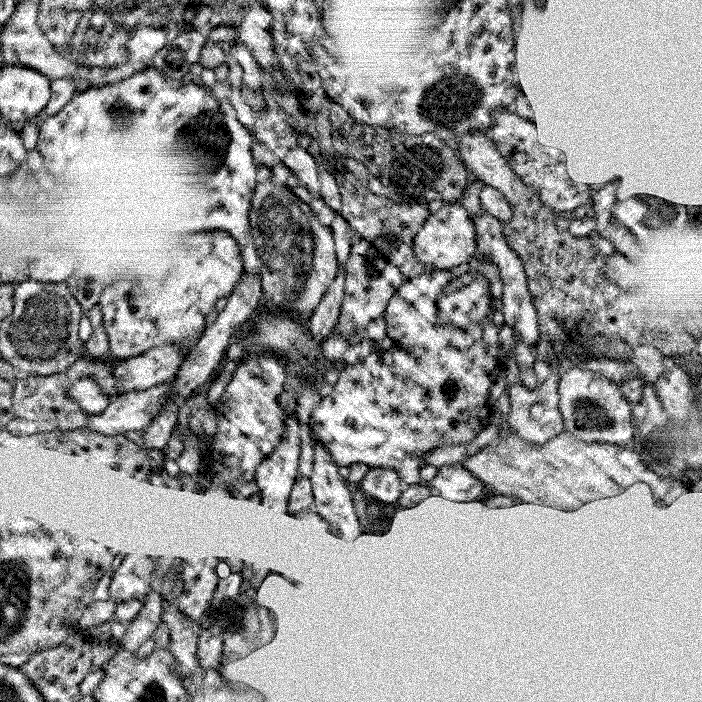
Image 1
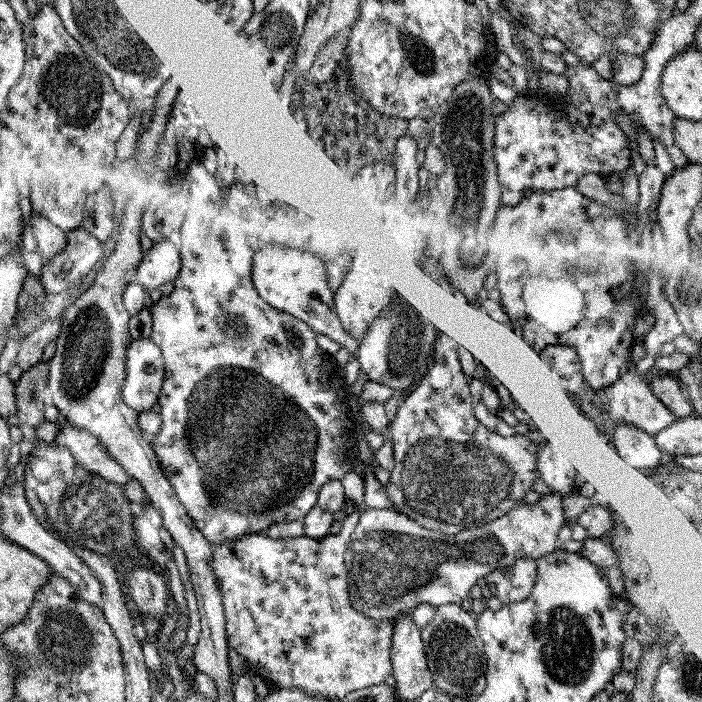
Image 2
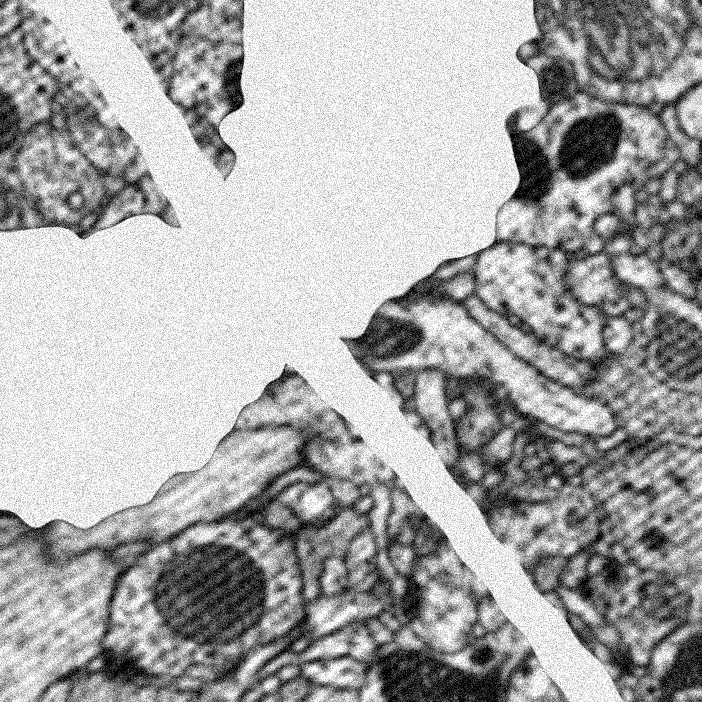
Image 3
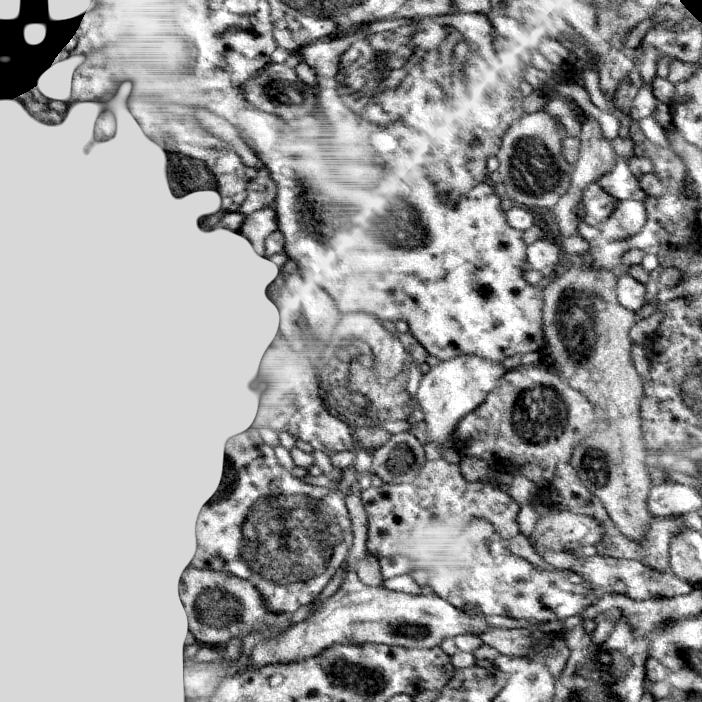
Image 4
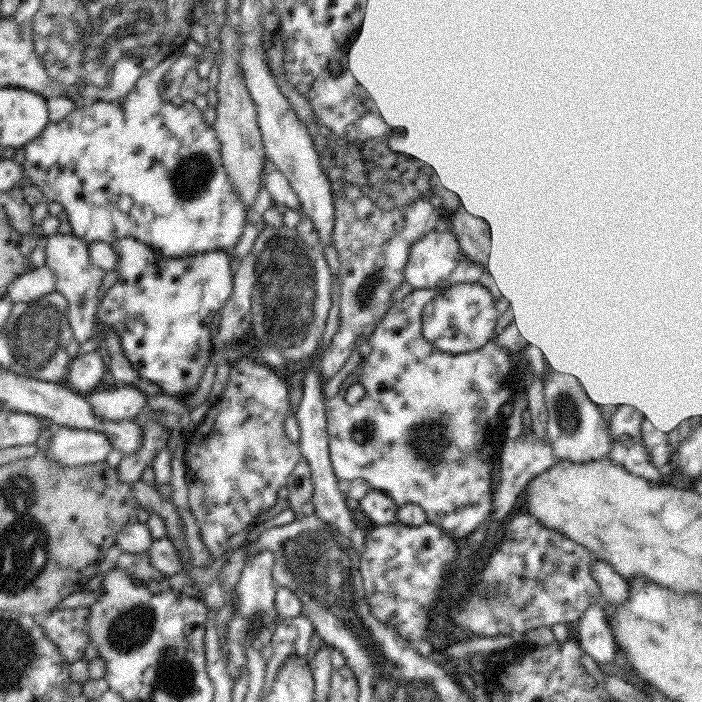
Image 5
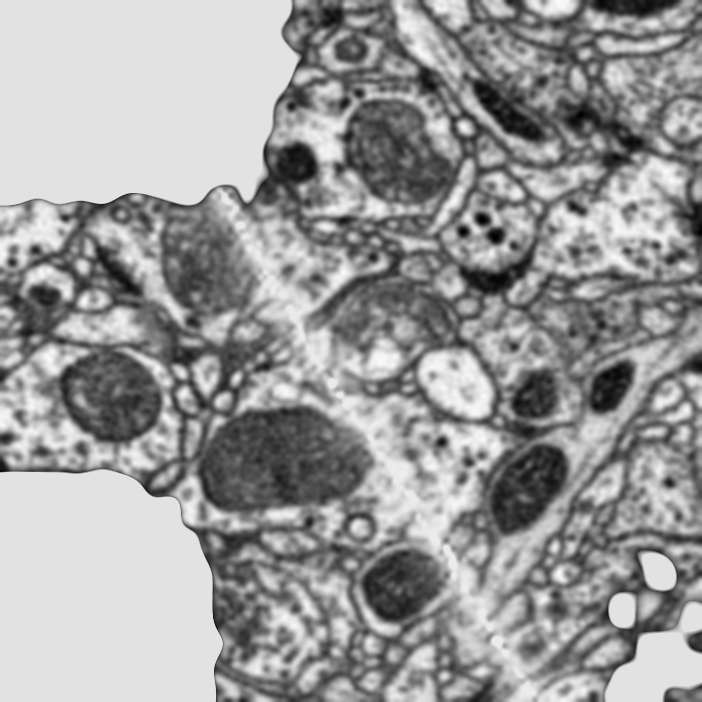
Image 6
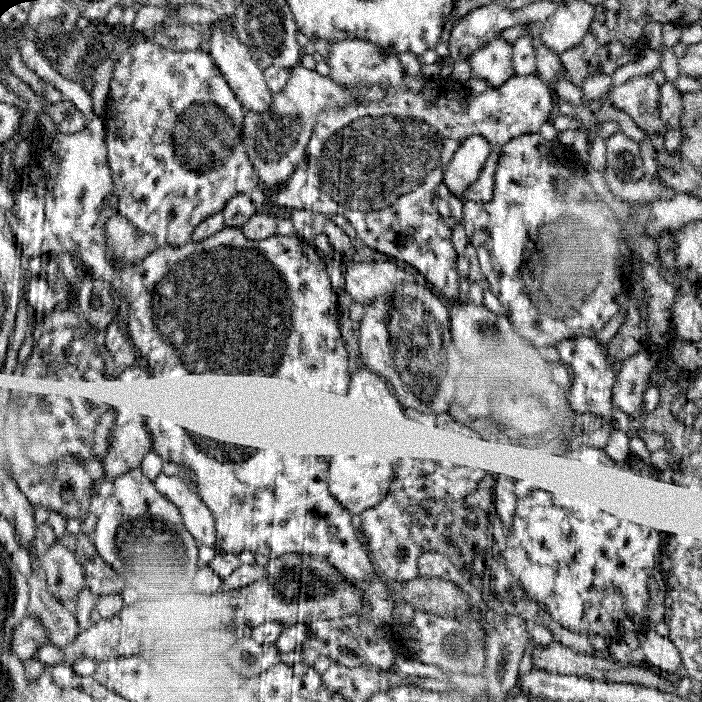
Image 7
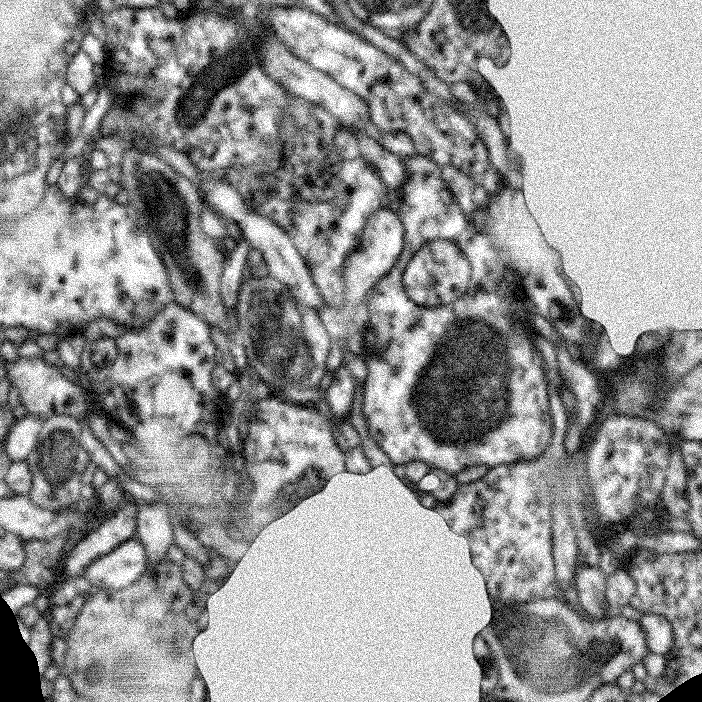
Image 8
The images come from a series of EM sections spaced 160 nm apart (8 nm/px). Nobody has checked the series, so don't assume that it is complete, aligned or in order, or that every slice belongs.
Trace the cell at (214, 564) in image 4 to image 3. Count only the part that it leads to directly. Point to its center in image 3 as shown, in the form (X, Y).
(512, 280)

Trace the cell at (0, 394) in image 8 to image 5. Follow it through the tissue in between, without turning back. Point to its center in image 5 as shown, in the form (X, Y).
(18, 213)

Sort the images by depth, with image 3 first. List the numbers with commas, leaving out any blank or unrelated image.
3, 1, 5, 8, 2, 7, 6, 4

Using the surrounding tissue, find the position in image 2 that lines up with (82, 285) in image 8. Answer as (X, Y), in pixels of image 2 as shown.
(578, 161)

